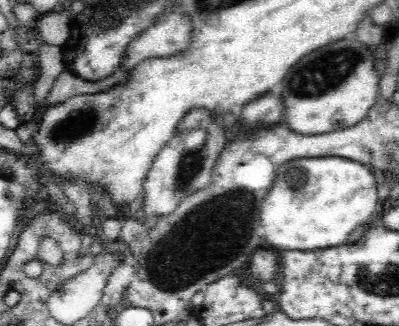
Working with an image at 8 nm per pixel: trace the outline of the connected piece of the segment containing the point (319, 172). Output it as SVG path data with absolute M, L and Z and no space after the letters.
M297 158L273 172L274 182L263 199L260 225L265 231L265 246L287 250L319 250L341 244L358 226L372 223L378 200L378 186L369 165L348 158Z

